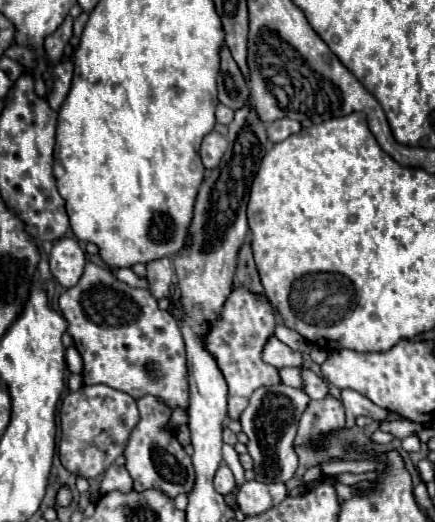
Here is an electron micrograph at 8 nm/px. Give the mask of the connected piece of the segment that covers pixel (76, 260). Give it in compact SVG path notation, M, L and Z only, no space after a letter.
M61 237L59 241L53 243L53 249L51 249L51 255L49 255L49 267L51 267L51 273L53 277L65 287L73 287L81 273L83 273L83 267L85 267L85 253L83 249L79 247L77 239L71 239L71 237Z

